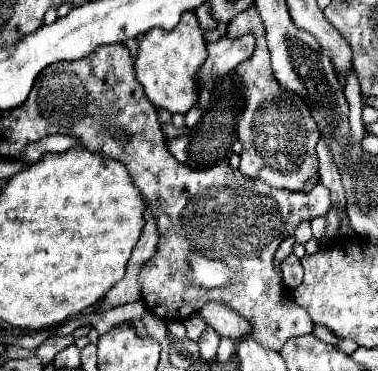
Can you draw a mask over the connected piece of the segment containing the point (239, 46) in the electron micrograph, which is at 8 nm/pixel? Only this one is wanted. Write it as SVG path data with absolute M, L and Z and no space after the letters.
M252 34L240 36L240 38L228 38L222 36L216 42L208 44L208 58L198 74L200 86L208 80L210 74L224 76L226 72L234 70L238 64L242 64L246 58L252 56L256 46L256 38Z

